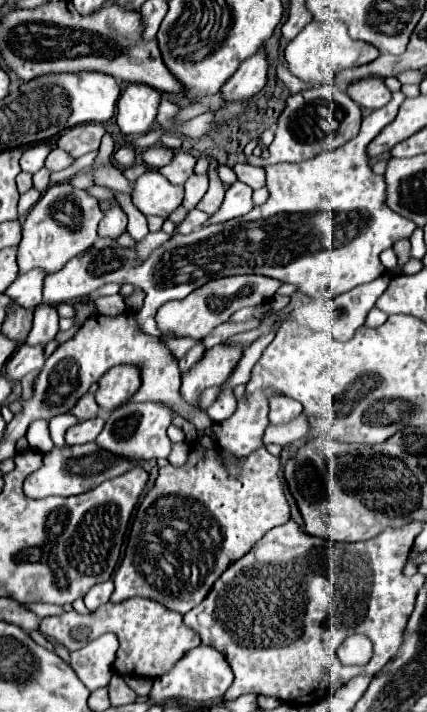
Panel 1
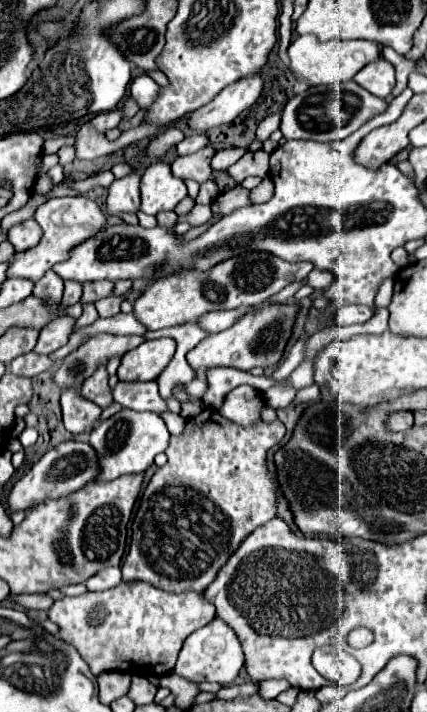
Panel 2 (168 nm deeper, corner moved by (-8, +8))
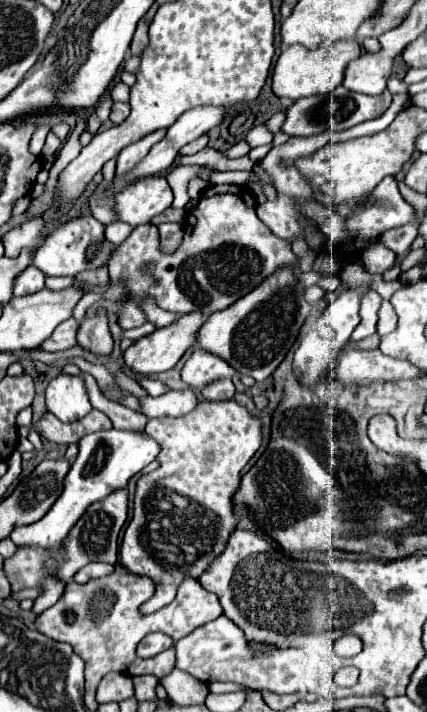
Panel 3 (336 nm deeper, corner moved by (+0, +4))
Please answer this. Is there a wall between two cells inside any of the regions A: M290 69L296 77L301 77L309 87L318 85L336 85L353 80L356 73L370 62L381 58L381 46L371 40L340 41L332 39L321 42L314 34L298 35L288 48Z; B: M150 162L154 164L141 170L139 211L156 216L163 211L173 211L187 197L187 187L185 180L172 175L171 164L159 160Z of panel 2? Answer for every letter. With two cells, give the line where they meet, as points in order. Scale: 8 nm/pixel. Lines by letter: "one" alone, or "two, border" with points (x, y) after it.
A: one
B: one

